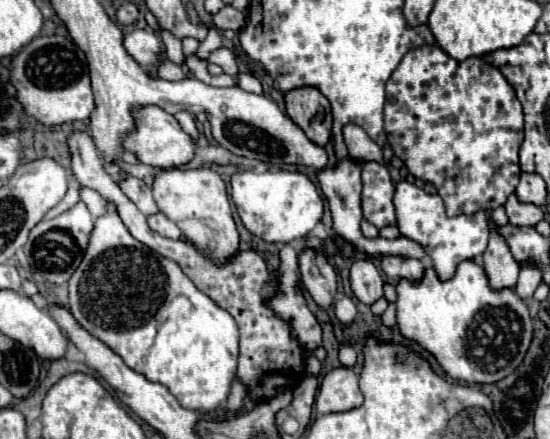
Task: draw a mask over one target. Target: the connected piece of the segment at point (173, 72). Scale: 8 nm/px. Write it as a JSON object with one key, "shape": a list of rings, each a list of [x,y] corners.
{"shape":[[[169,61],[169,65],[157,67],[157,75],[159,75],[161,79],[167,79],[167,81],[181,81],[181,79],[185,79],[185,73],[183,73],[181,67],[175,65],[173,61]]]}

